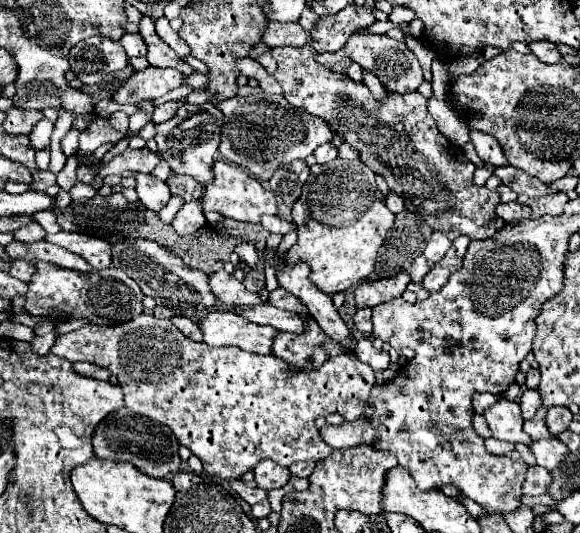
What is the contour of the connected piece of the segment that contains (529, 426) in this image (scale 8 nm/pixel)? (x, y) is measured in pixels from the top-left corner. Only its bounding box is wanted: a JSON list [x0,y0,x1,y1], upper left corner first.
[524,405,552,441]

